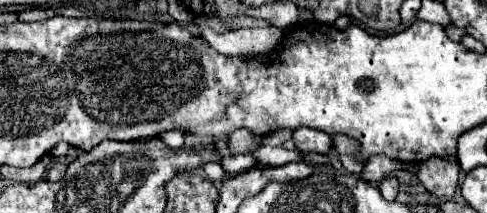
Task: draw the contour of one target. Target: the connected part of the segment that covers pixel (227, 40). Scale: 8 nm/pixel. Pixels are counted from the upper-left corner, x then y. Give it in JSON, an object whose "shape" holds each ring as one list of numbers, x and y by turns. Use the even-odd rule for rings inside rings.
{"shape":[[201,27,203,39,225,57,253,59,257,55,271,55,283,37,281,29,237,29,229,33,215,33,207,27]]}

